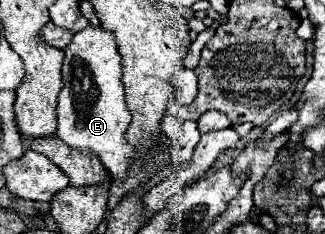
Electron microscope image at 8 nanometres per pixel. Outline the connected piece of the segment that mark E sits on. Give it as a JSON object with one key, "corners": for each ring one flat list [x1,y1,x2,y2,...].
{"corners":[[86,26,78,34,74,34,72,42,64,48,64,64,62,64,62,76,64,76,64,88,58,96,58,138,64,140,70,148,88,150,92,156,96,156,102,166,108,170,108,174,114,180,122,180,130,172,134,148,130,148,126,140,126,128,130,126,130,110,124,102,124,84,122,84,122,62,118,54,116,40,112,32,106,32,102,26]]}

